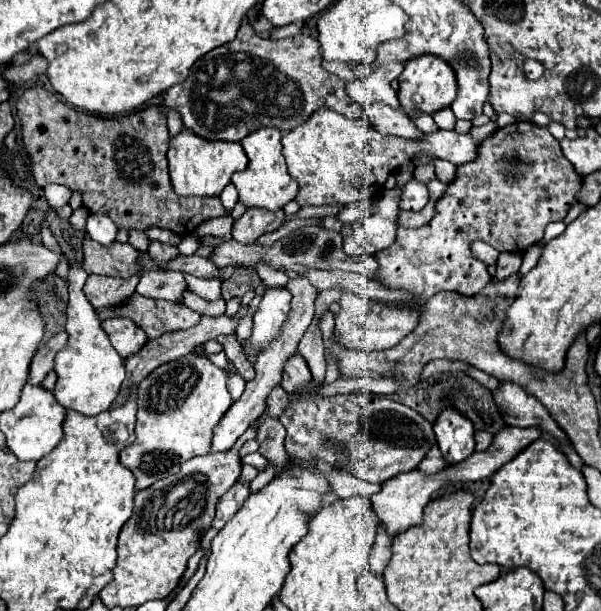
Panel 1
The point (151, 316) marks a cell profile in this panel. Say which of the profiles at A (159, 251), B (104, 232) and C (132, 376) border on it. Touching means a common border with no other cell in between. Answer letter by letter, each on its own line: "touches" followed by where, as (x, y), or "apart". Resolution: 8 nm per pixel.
A: apart
B: apart
C: touches (178, 330)

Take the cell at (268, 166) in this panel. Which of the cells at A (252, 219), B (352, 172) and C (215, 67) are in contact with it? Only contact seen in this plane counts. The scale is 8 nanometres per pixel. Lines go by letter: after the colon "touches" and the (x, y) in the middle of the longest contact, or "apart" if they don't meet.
A: touches (264, 208)
B: touches (287, 166)
C: touches (262, 127)

